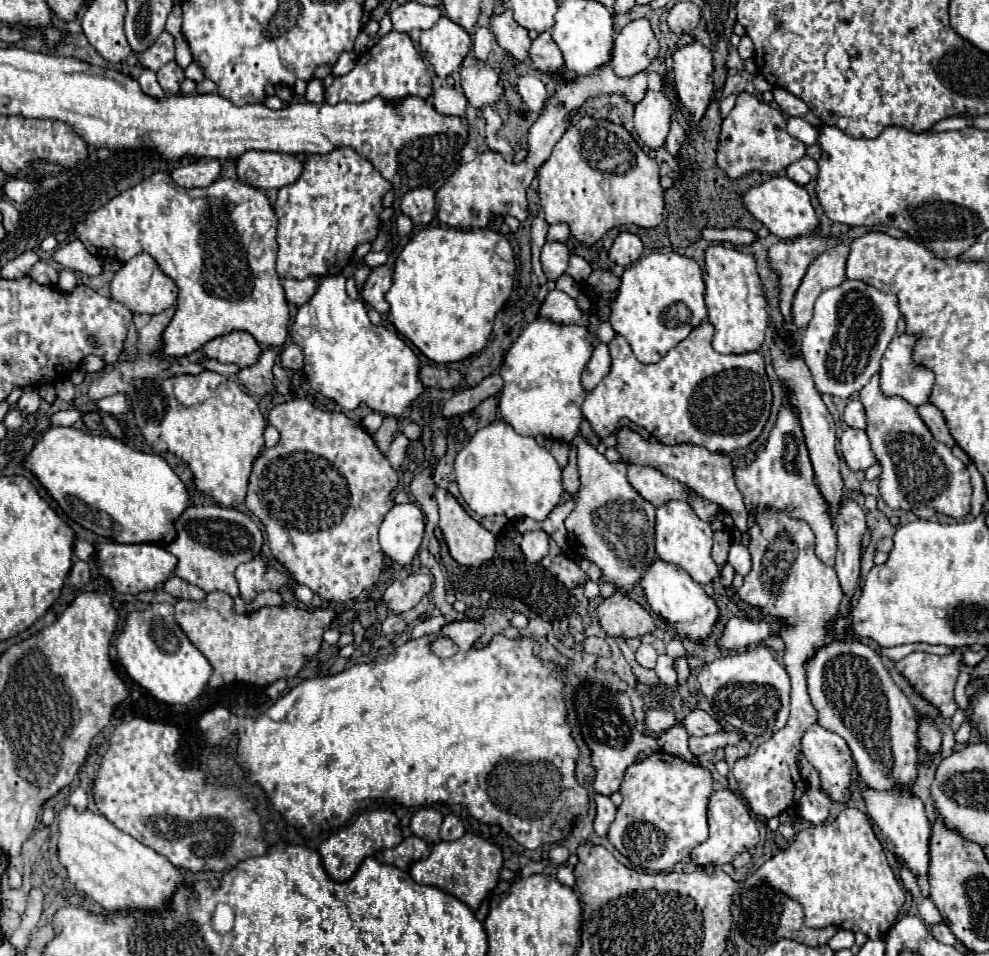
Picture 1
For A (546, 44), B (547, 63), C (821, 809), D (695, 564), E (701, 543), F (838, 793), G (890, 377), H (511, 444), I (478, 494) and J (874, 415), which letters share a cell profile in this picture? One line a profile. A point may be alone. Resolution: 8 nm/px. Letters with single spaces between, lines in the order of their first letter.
A B
C
D E
F
G
H I
J

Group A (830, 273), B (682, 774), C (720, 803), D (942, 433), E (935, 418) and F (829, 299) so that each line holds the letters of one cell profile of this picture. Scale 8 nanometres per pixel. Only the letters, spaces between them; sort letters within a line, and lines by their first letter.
A
B
C
D E
F

